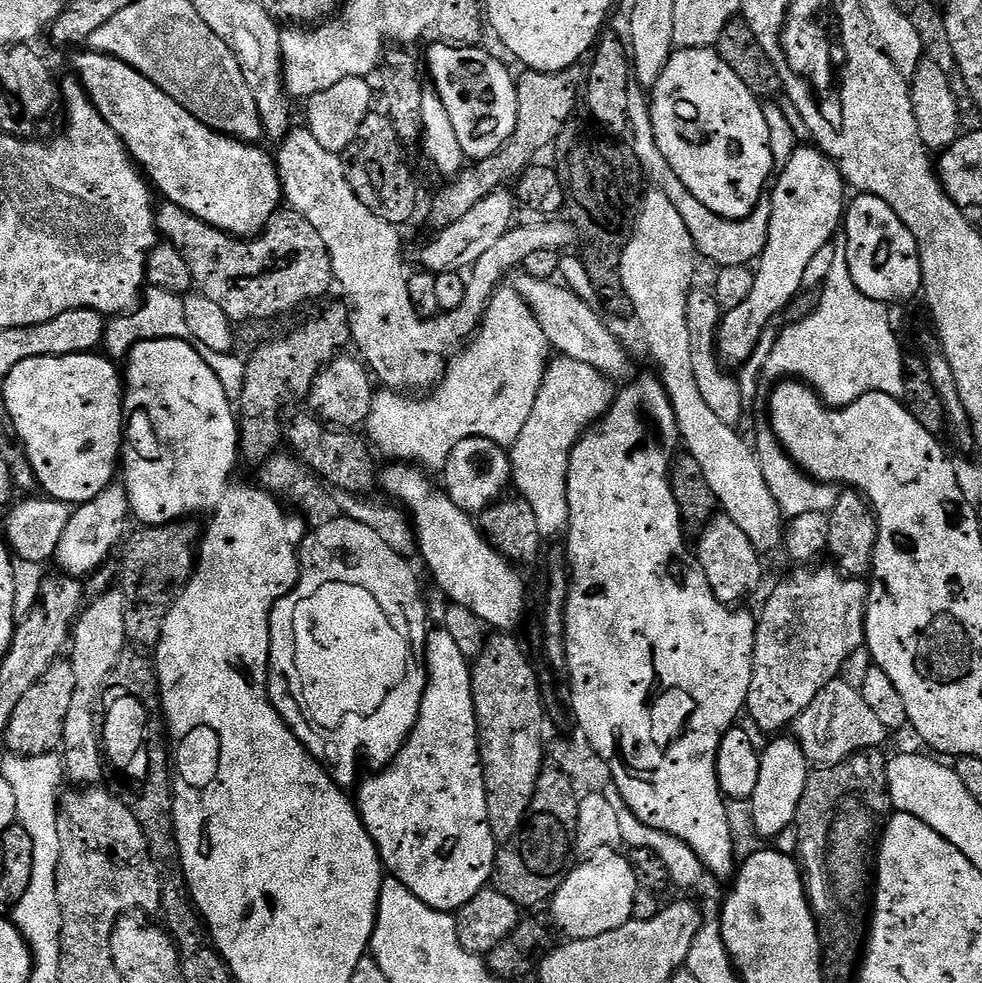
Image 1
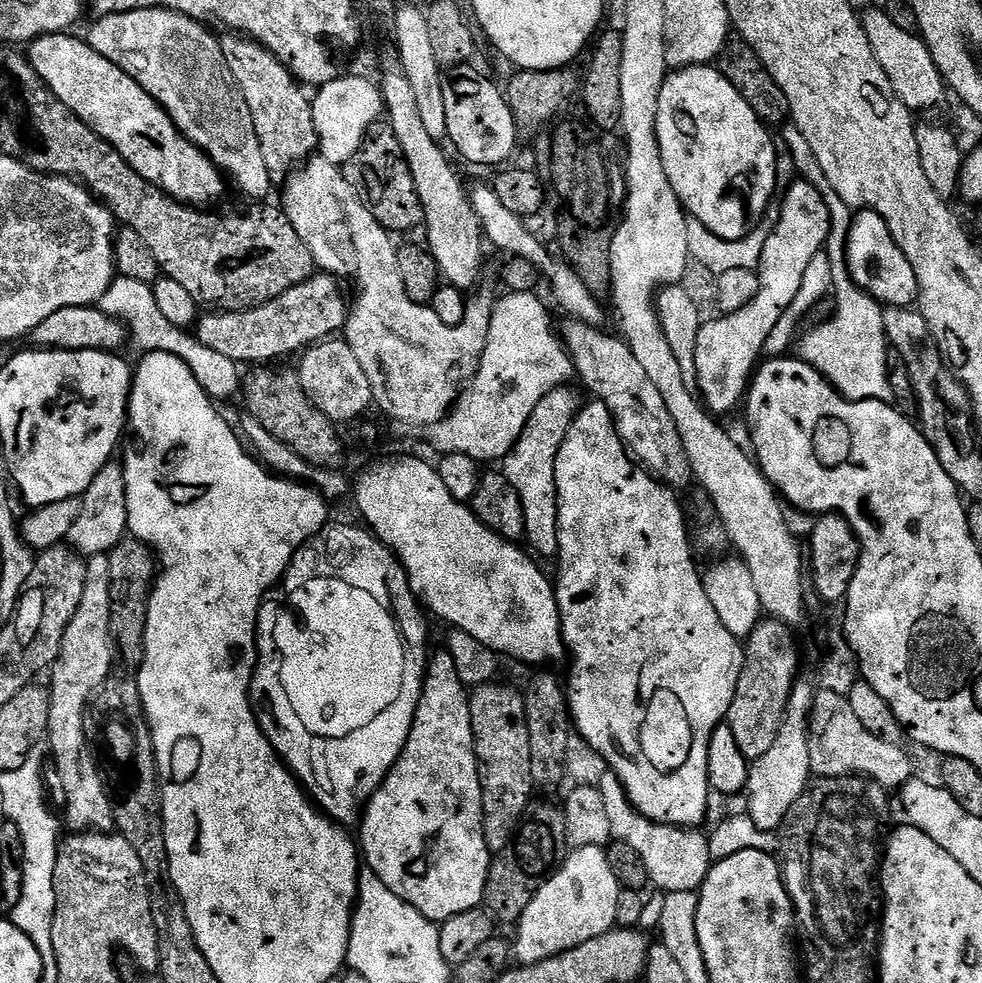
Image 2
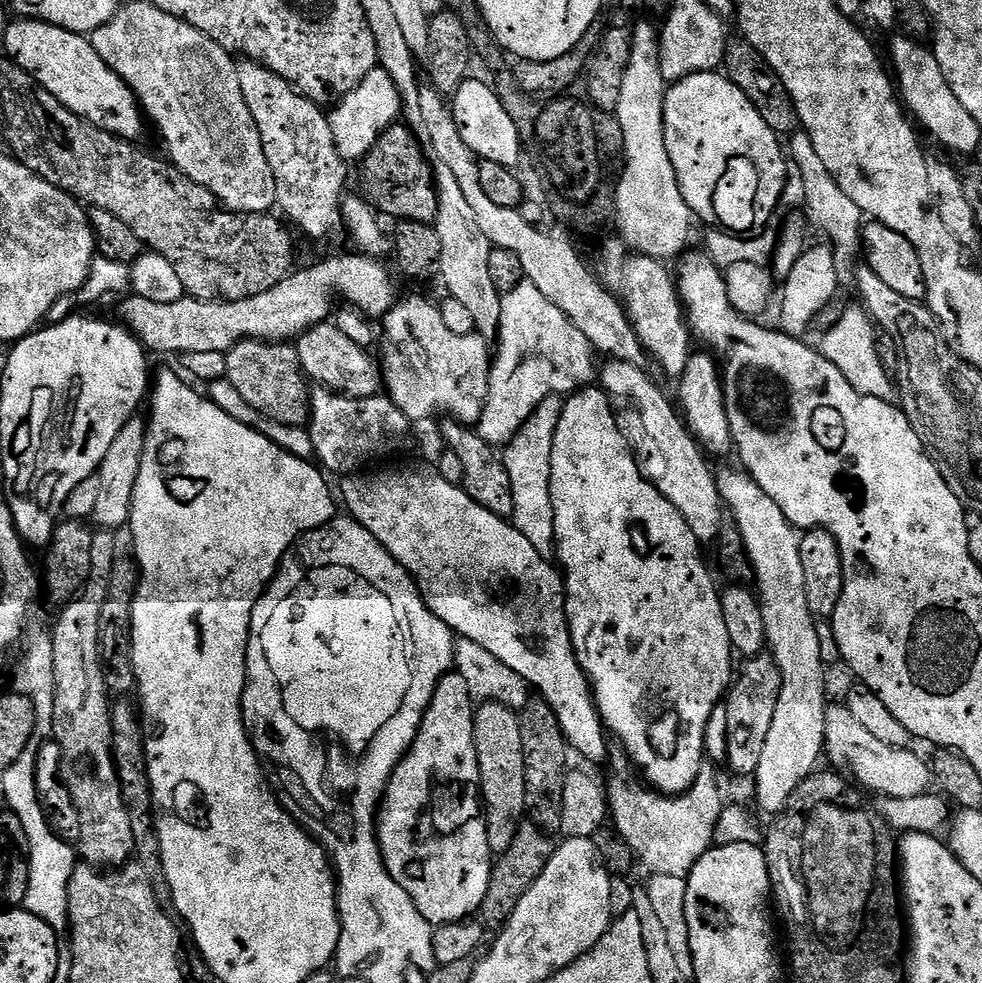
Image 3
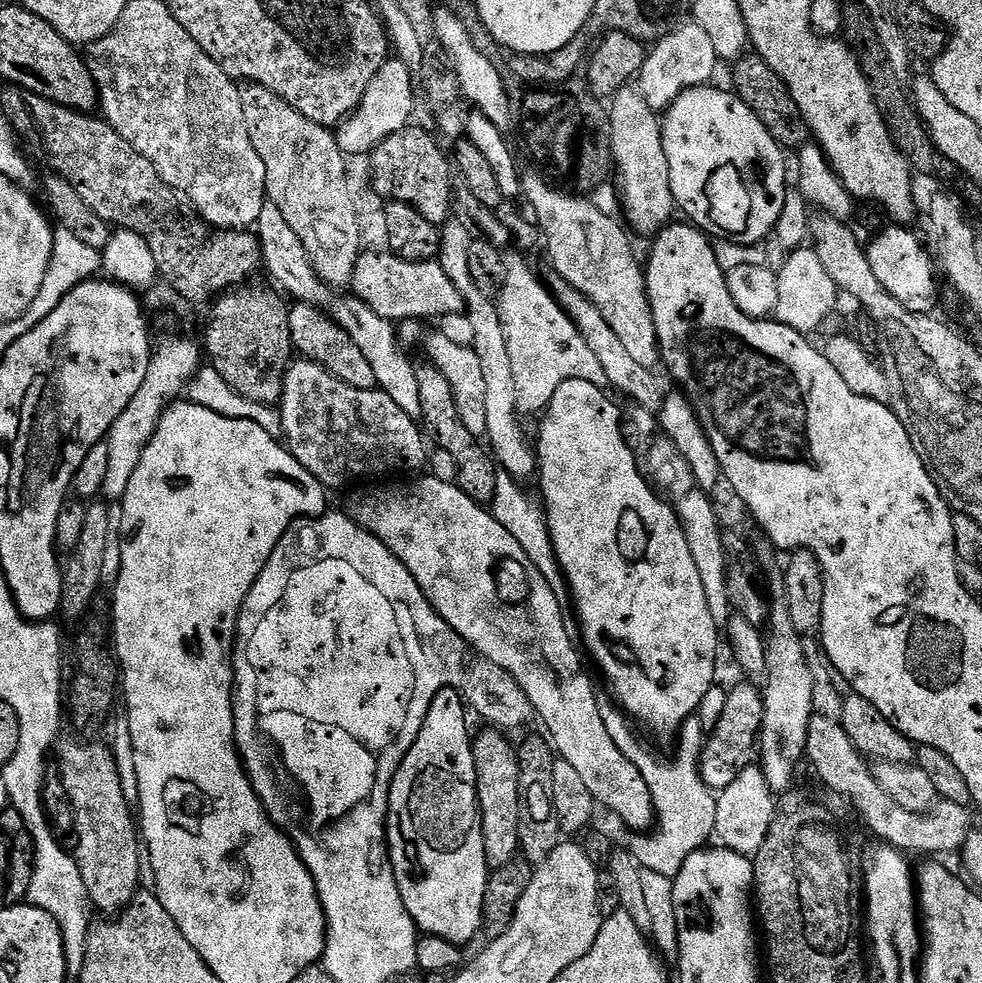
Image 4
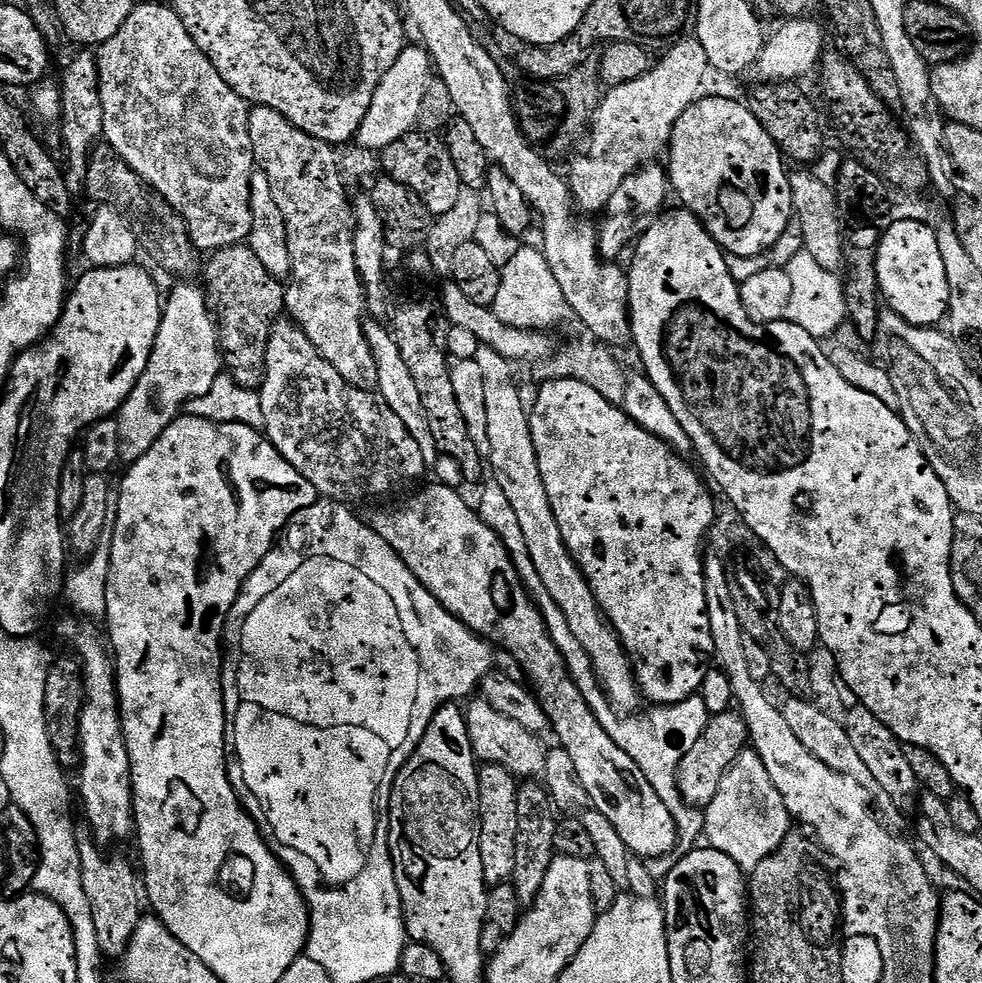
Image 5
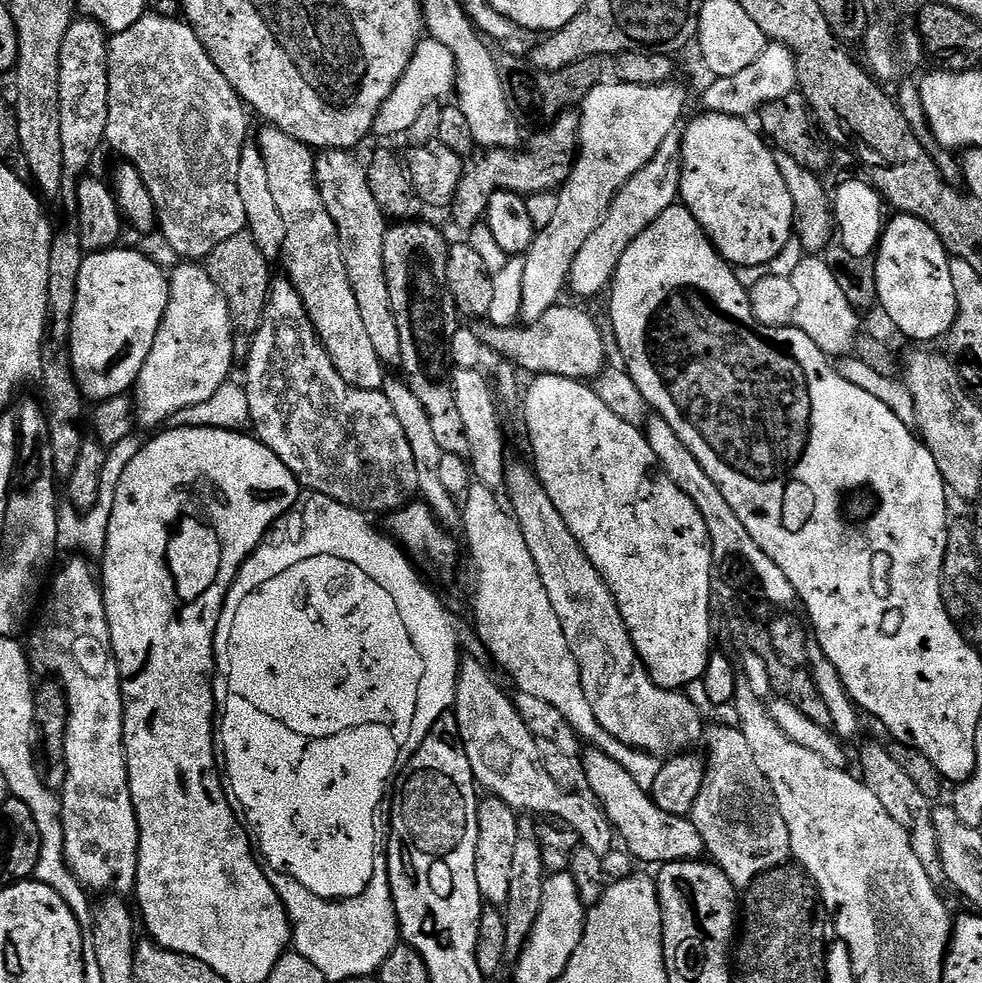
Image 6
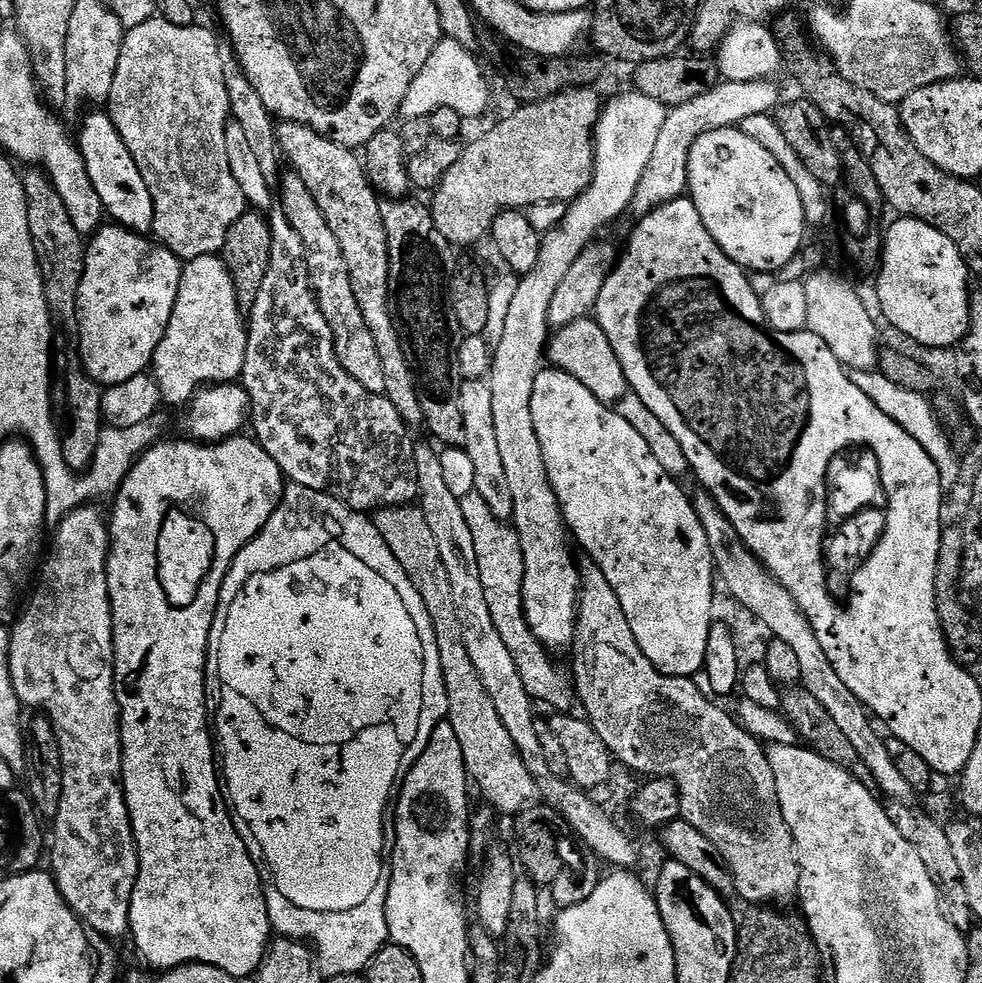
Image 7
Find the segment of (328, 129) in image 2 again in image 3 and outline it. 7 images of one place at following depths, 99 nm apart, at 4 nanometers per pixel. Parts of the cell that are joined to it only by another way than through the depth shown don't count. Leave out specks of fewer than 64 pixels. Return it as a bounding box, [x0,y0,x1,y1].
[327,67,402,162]

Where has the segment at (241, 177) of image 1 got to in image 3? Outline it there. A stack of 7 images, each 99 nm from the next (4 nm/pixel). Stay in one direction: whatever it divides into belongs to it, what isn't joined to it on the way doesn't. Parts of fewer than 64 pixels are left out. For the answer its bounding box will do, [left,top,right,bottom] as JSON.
[3,18,146,141]

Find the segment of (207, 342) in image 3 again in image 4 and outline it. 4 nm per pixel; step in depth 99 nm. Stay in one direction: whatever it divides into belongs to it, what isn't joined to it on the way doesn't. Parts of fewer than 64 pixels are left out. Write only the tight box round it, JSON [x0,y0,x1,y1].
[351,251,466,322]

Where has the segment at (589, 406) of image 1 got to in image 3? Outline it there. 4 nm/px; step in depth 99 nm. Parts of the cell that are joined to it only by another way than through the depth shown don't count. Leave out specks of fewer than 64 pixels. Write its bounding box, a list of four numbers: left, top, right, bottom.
[502,396,564,558]

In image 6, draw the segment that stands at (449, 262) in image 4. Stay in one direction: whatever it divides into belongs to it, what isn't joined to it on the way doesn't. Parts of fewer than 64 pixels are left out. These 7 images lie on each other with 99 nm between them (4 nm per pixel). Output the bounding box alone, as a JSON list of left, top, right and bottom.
[504,463,704,758]

